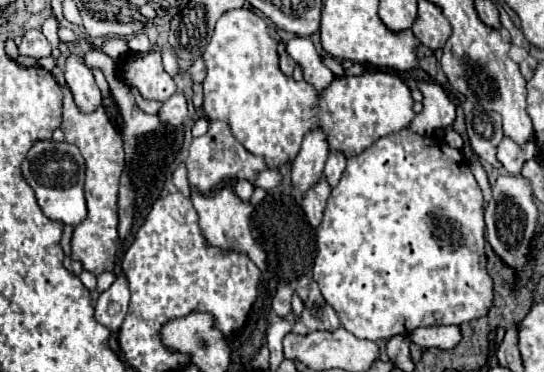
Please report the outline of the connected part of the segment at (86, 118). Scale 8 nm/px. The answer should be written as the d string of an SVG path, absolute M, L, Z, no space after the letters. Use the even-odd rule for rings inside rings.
M55 67L53 71L55 81L63 89L63 123L61 129L65 133L65 141L77 145L83 159L85 159L85 199L89 215L83 223L79 223L73 231L71 239L71 257L83 263L83 269L91 271L93 275L101 275L105 271L113 271L113 261L117 253L117 189L119 177L123 171L123 139L105 115L103 107L97 107L91 113L81 113L73 101L73 93L63 79L63 69Z

